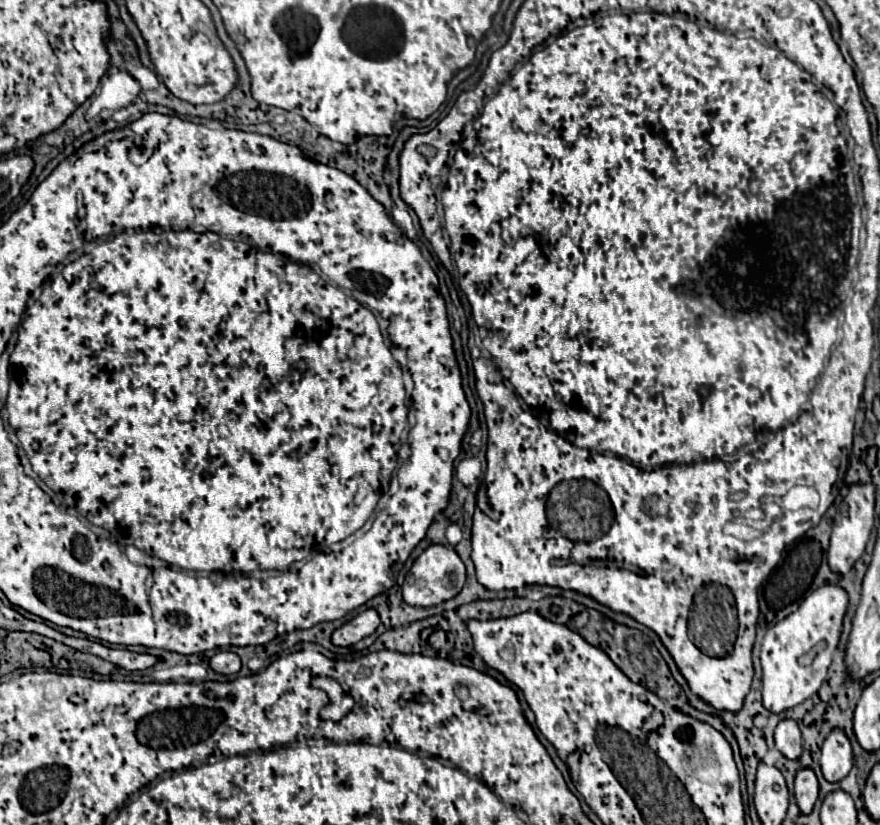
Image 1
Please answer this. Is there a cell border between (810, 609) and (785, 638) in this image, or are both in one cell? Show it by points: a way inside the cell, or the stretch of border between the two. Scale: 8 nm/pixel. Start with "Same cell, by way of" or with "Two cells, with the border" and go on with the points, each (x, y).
Same cell, by way of (803, 629)

